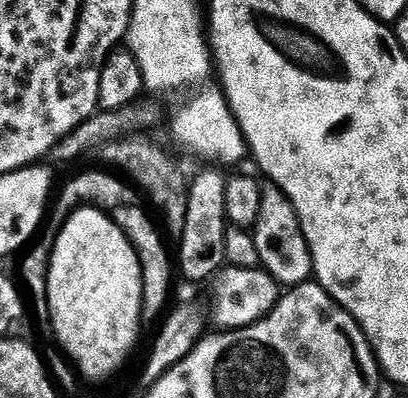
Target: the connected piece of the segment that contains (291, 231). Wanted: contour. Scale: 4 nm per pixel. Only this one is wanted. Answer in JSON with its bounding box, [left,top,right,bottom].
[251,186,314,289]

